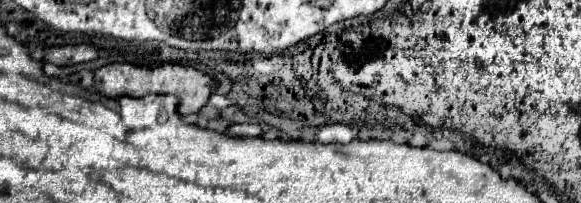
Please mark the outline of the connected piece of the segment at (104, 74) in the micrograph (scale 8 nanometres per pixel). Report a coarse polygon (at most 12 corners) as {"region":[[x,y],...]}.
{"region":[[108,64],[94,92],[108,98],[174,94],[198,112],[214,80],[184,64]]}

